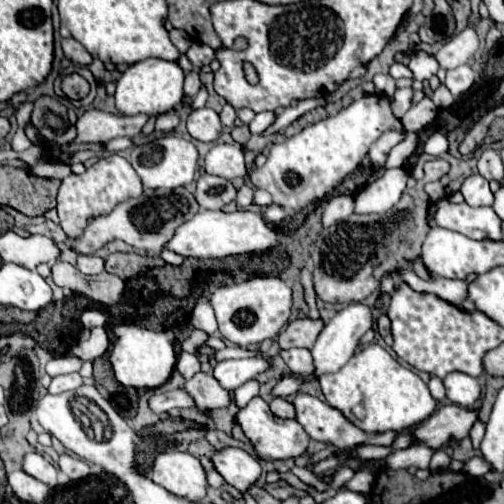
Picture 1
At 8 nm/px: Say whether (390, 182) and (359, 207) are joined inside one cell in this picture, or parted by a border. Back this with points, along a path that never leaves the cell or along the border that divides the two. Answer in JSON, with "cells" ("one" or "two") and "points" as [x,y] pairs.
{"cells":"one","points":[[377,198]]}

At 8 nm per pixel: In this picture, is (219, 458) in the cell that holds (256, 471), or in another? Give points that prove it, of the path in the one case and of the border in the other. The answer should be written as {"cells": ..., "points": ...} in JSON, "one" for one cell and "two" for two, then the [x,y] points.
{"cells":"one","points":[[251,467]]}

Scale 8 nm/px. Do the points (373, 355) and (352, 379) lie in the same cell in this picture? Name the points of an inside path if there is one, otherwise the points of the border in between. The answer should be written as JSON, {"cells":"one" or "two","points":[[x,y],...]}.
{"cells":"one","points":[[365,367]]}

